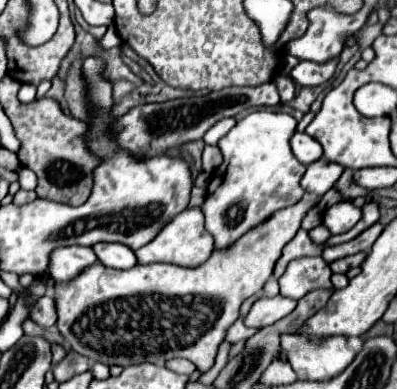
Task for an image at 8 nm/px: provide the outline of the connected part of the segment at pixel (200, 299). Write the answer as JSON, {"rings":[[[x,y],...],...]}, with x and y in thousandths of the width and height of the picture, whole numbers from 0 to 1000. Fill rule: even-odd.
{"rings":[[[771,501],[751,522],[705,537],[680,563],[610,604],[589,630],[539,645],[534,661],[504,686],[453,686],[423,676],[378,676],[378,681],[343,681],[322,697],[277,692],[257,676],[237,676],[222,686],[202,712],[171,722],[166,733],[141,728],[141,789],[146,789],[146,851],[171,877],[171,887],[202,907],[227,918],[232,933],[252,928],[267,938],[338,938],[338,933],[408,933],[433,918],[479,923],[509,959],[539,938],[539,918],[549,887],[564,877],[569,851],[605,810],[605,784],[645,758],[660,733],[685,707],[690,676],[700,671],[710,635],[746,604],[756,589],[756,568],[771,542],[796,527],[796,506]]]}

